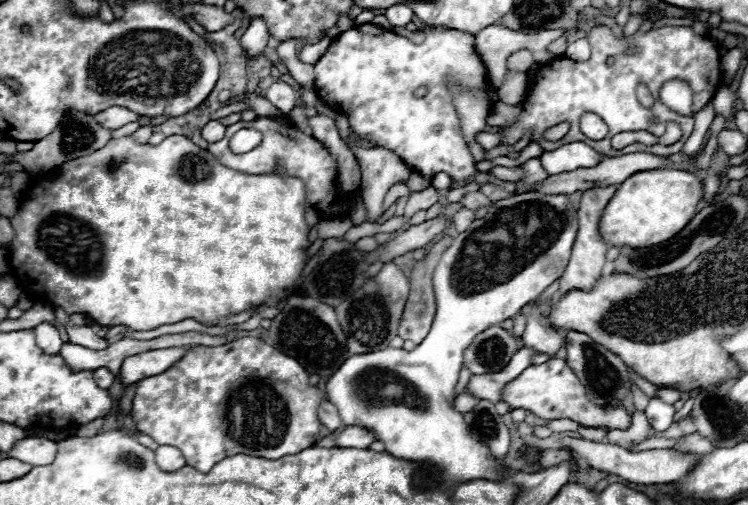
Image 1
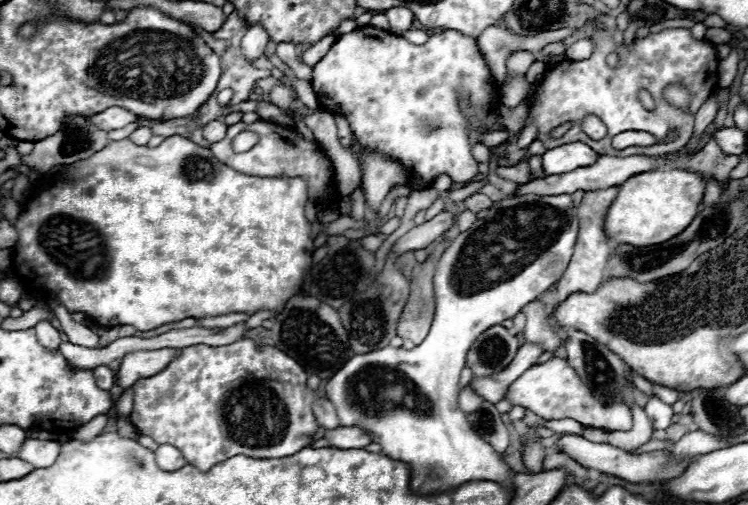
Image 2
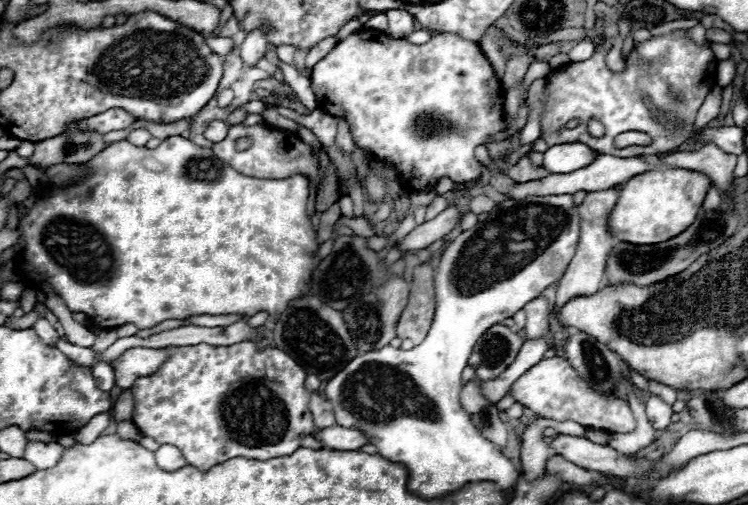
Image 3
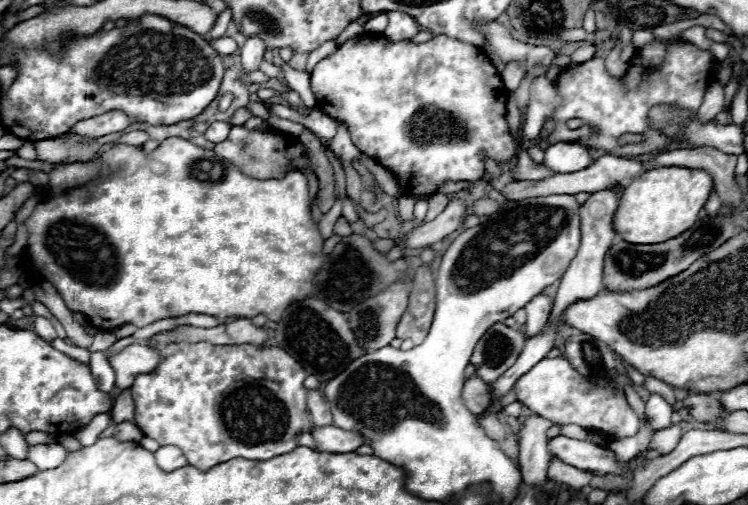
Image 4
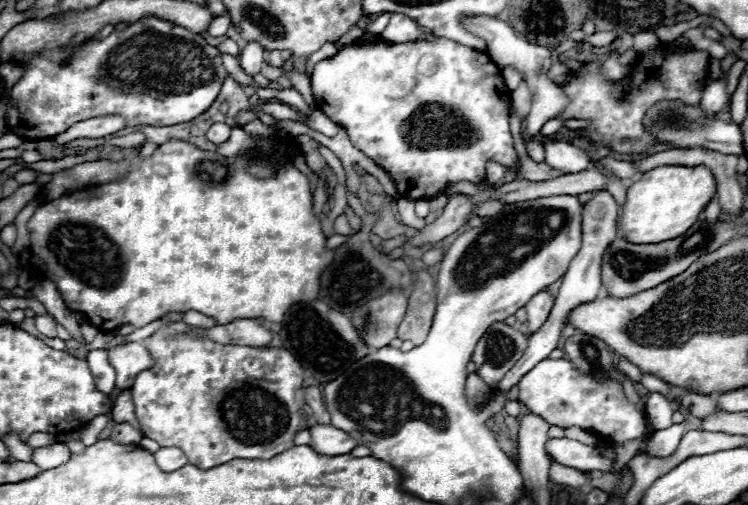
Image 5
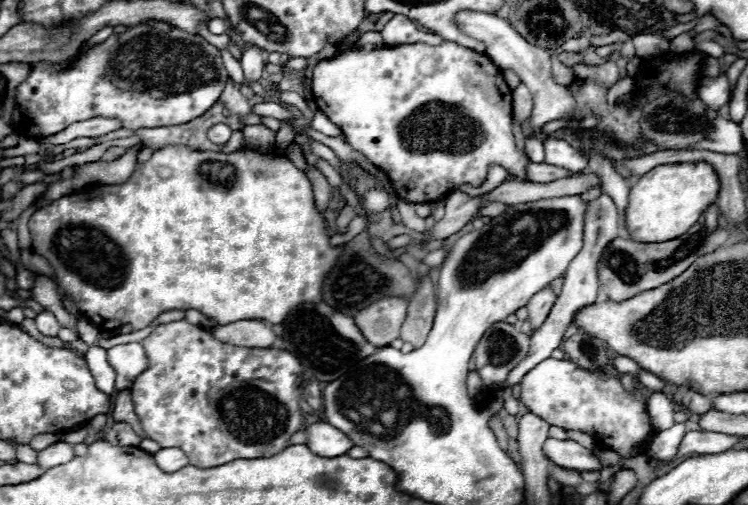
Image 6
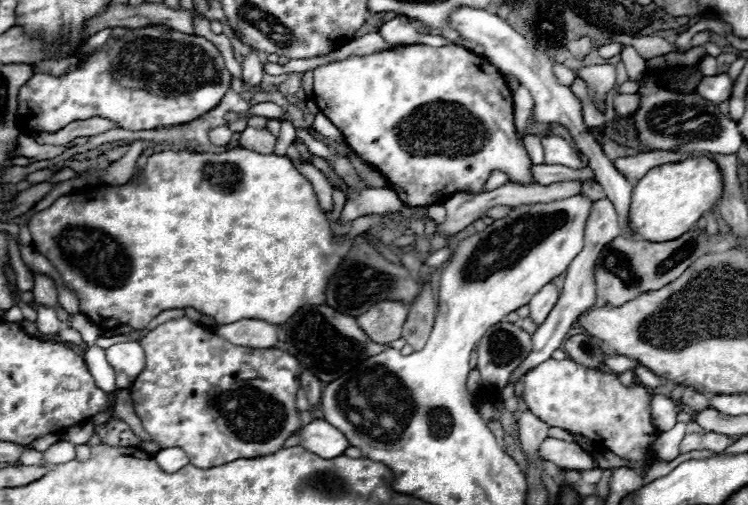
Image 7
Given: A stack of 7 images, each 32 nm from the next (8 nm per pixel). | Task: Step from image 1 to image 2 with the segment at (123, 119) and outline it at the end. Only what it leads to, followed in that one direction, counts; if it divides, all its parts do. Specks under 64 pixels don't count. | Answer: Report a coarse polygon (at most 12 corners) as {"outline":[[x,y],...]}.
{"outline":[[112,106],[94,114],[90,124],[104,132],[124,128],[138,118]]}

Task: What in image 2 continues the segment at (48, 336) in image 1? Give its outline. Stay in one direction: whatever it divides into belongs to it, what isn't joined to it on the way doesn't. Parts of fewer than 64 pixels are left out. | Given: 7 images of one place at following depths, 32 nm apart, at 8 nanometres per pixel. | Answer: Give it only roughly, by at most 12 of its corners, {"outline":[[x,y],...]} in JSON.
{"outline":[[48,320],[36,328],[38,340],[50,350],[58,350],[60,334]]}

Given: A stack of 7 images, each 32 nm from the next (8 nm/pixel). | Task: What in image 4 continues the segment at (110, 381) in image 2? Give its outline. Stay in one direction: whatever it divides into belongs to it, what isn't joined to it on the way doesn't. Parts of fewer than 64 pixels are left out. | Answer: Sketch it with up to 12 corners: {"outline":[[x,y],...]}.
{"outline":[[92,352],[90,370],[102,392],[114,388],[106,352]]}

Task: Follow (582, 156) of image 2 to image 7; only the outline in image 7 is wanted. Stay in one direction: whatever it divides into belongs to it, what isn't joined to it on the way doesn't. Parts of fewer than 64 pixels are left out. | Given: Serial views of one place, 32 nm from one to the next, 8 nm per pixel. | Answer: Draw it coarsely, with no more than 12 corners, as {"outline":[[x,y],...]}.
{"outline":[[542,136],[546,164],[586,166],[560,136]]}

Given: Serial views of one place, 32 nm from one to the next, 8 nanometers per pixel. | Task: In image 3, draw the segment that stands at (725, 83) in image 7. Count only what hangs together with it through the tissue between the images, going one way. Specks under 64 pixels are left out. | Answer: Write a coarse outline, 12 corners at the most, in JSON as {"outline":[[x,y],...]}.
{"outline":[[712,86],[696,114],[702,128],[714,120],[722,106],[722,88]]}

